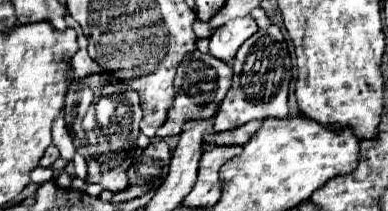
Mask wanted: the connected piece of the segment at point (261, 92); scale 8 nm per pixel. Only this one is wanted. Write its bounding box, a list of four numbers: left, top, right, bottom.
[214,25,292,131]

